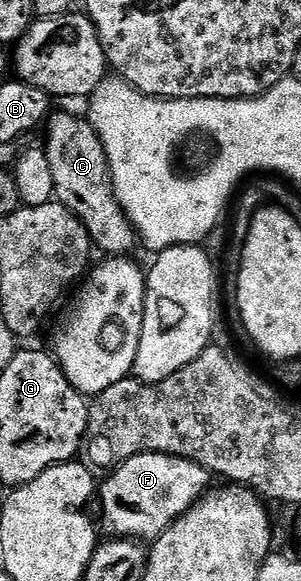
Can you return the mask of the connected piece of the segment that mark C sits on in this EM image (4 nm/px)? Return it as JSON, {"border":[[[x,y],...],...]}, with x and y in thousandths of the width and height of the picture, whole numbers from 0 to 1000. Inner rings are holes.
{"border":[[[189,189],[156,207],[159,248],[140,256],[166,277],[166,298],[179,298],[179,343],[272,380],[309,420],[359,442],[425,442],[458,425],[452,392],[419,373],[405,353],[372,324],[372,299],[352,270],[352,256],[289,203]]]}

